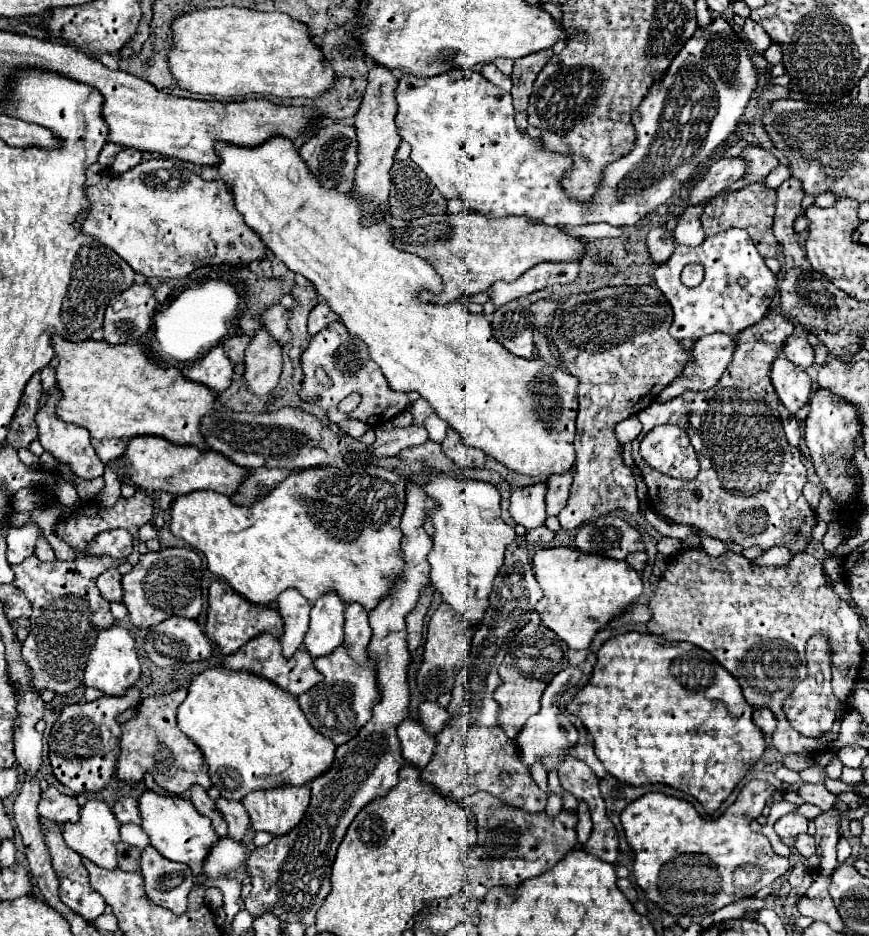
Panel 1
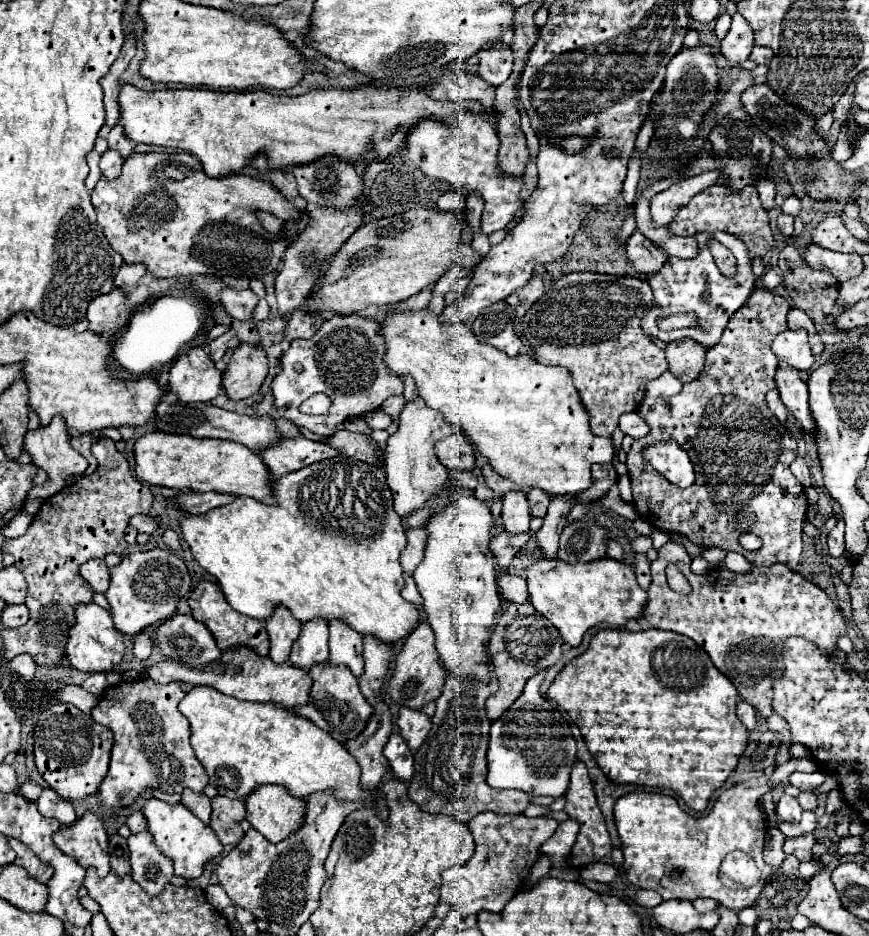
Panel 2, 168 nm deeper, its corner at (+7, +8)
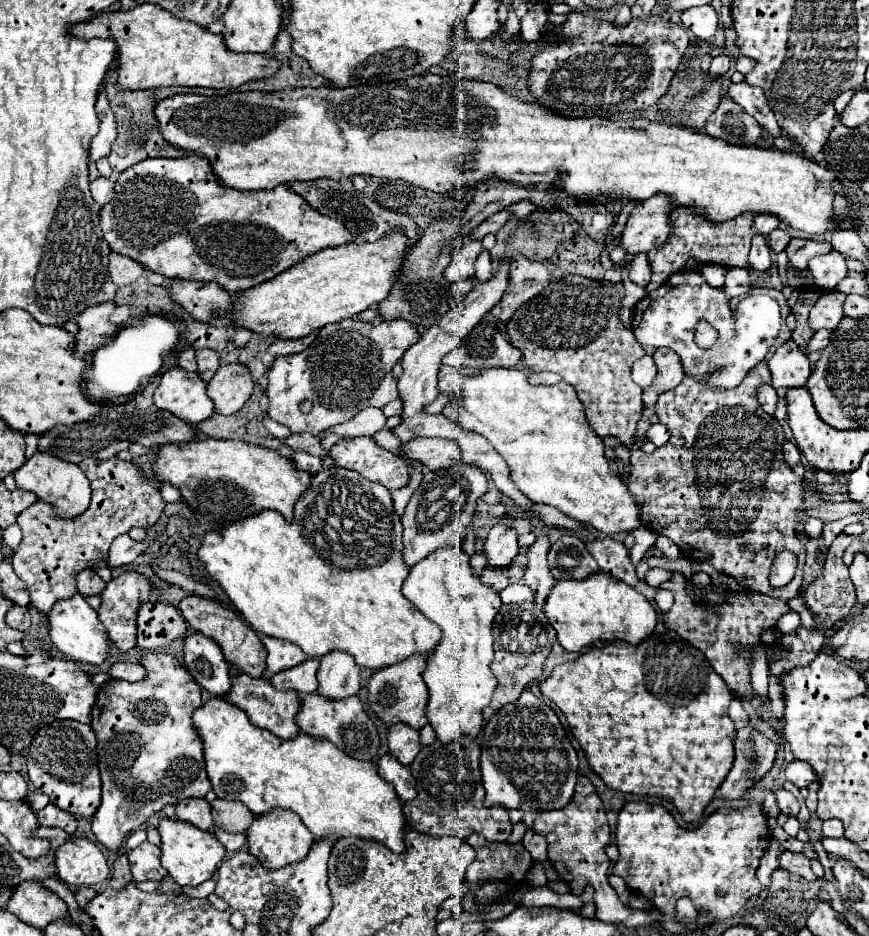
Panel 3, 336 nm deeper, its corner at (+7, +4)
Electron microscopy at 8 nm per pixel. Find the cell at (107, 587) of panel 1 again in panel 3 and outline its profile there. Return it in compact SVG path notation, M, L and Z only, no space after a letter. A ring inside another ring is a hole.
M82 570L76 576L76 590L82 596L94 596L104 590L106 582L94 570Z

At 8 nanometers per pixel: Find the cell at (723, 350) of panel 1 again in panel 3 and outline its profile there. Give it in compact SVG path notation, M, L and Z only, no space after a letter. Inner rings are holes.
M658 348L652 354L652 358L656 362L658 374L656 374L652 386L642 390L644 406L654 406L662 392L668 392L668 390L676 388L684 380L684 368L680 368L680 358L672 350Z

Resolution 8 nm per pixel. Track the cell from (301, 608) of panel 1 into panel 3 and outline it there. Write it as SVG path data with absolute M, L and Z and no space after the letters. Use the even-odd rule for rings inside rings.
M264 636L262 644L268 652L268 672L270 674L294 668L294 666L308 660L308 656L304 656L304 652L300 652L300 648L296 648L296 644L288 642L288 640Z

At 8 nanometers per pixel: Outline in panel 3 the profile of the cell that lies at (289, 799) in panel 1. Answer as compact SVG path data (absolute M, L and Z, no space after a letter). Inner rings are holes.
M284 810L254 818L252 828L248 832L248 846L250 846L248 850L252 856L256 856L260 860L260 864L266 870L284 868L288 864L304 860L308 856L312 844L314 844L314 836L304 828L302 820L294 812L284 812Z

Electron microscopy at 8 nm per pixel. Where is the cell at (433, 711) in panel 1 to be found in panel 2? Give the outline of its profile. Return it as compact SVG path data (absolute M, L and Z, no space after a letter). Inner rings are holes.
M402 706L400 716L398 716L398 728L404 740L408 742L408 746L416 750L430 732L430 718L422 710L412 710L412 708Z

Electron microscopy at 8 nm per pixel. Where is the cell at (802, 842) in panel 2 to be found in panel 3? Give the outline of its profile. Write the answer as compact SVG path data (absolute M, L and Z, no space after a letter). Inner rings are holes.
M784 850L778 856L778 862L780 862L780 868L790 872L790 874L798 874L798 876L802 876L806 880L816 880L814 872L810 870L810 860L804 854L796 854L796 852Z

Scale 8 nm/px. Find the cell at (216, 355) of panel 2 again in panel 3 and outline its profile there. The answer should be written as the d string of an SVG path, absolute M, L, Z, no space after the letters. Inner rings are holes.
M204 348L204 350L196 350L196 362L198 362L198 376L208 382L216 370L220 368L220 354L216 350Z

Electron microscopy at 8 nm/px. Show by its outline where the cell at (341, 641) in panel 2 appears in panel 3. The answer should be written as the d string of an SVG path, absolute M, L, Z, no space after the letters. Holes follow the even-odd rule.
M330 652L320 658L318 670L318 694L326 700L342 700L356 696L360 690L360 668L346 652Z

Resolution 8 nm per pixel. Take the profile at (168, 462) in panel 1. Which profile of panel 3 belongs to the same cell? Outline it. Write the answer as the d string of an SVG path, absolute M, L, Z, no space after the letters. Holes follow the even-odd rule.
M216 438L162 446L154 462L154 472L158 482L170 482L182 492L184 502L198 522L220 528L264 510L278 510L292 522L294 504L308 490L312 480L312 474L298 470L288 456L276 450ZM214 490L218 490L218 496L214 496Z

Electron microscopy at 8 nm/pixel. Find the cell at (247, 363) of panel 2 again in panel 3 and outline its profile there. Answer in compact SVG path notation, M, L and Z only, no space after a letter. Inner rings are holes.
M224 364L212 376L206 386L206 394L212 398L218 414L230 416L238 412L250 398L254 382L250 372L242 364Z

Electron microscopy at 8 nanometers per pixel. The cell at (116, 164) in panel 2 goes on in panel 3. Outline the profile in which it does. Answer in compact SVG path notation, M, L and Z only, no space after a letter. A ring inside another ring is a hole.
M96 178L94 182L90 182L90 192L92 192L92 198L96 200L96 204L104 206L114 196L114 182L108 178Z

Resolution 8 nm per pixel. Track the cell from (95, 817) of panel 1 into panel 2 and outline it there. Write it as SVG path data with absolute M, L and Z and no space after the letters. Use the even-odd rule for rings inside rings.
M86 812L74 824L60 826L54 832L54 842L60 850L80 860L84 868L94 866L100 876L110 872L106 826L94 812Z

